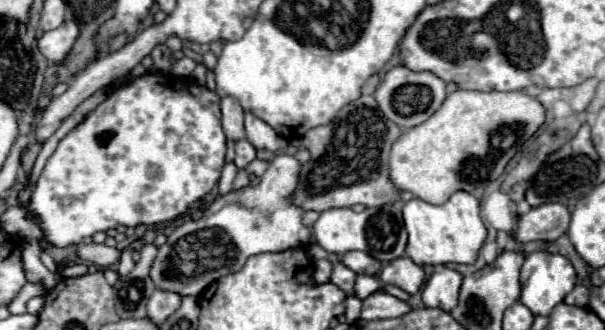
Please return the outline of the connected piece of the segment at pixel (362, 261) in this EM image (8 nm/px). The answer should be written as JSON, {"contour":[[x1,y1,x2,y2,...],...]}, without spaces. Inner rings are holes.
{"contour":[[350,251,346,255,342,255,342,263,346,267,350,267,354,273,364,273,364,275,378,275,382,263,374,261,374,257,370,257,368,253,362,251]]}

